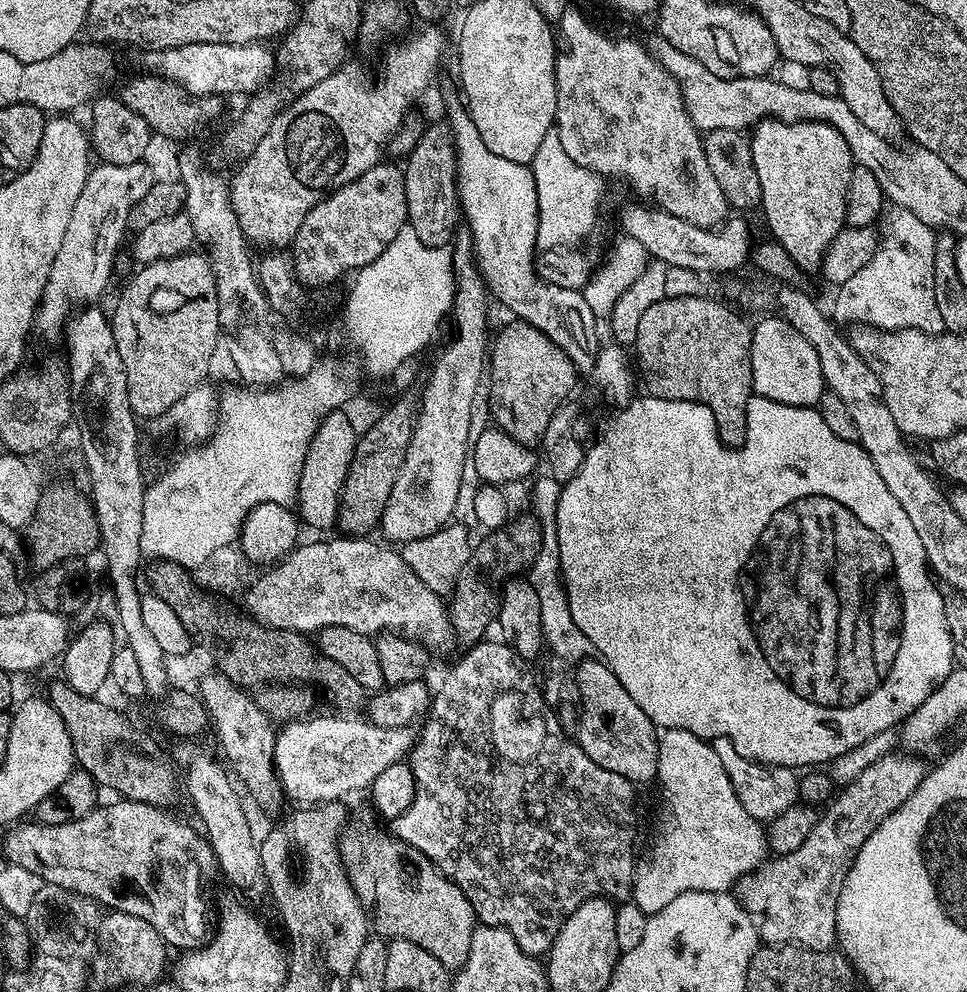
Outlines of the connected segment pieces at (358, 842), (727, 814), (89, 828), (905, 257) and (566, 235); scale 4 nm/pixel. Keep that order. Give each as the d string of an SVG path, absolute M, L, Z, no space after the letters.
M349 823L340 833L339 848L340 862L344 865L344 873L356 891L356 896L361 904L370 906L370 924L377 937L414 942L422 946L422 950L434 954L434 958L438 958L438 962L442 962L442 966L449 970L463 968L470 954L470 938L474 938L474 930L478 927L478 917L466 894L462 894L453 880L442 875L436 865L406 841L372 824Z
M677 728L663 729L658 739L656 780L664 805L648 860L637 863L630 893L630 900L647 917L670 906L678 894L735 889L741 878L756 871L770 856L765 825L742 806L711 743Z
M117 799L117 804L108 804L97 806L92 809L90 814L86 814L77 820L71 820L65 824L41 824L39 822L17 823L15 826L9 827L8 832L4 836L4 856L8 864L14 866L23 866L26 870L30 870L36 876L40 877L45 885L61 888L62 890L70 890L79 896L88 896L95 900L97 904L105 909L113 912L125 912L132 914L137 918L145 919L154 930L161 935L164 943L169 949L180 948L179 950L191 950L194 948L202 948L210 939L210 920L208 924L208 883L212 880L212 875L217 875L218 865L216 863L216 855L212 849L212 845L208 843L207 835L195 832L188 824L183 824L176 817L171 816L171 811L155 808L152 804L146 802L138 802L137 800Z
M895 206L889 207L883 213L883 224L884 232L882 228L880 245L876 248L874 258L870 258L870 262L866 262L866 266L862 266L862 270L858 270L858 274L850 278L850 282L835 289L836 305L833 306L831 315L841 325L848 324L847 326L869 324L872 328L885 332L913 328L933 334L943 333L942 317L938 314L938 306L934 306L934 250L937 233L930 226L926 226L922 218L914 218L910 210Z
M555 130L542 138L542 146L538 146L538 154L534 154L530 167L538 190L540 221L536 235L537 249L579 245L583 236L591 234L600 216L600 195L604 192L600 185L603 184L601 177L578 166L578 162L562 150L562 138L558 138Z

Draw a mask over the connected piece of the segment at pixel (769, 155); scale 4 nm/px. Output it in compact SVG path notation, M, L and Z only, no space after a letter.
M762 120L750 132L752 161L758 170L760 187L759 211L764 211L764 220L772 231L771 239L790 254L801 272L811 274L824 262L824 255L834 242L834 238L845 228L846 190L850 186L850 174L854 163L850 146L834 126L817 120L806 122L782 122L781 120Z

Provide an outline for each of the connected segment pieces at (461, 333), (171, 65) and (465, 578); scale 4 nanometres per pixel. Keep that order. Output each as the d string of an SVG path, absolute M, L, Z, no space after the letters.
M460 230L455 233L451 253L456 273L456 297L452 299L450 320L456 323L456 337L437 358L428 376L428 385L418 396L416 425L410 446L406 448L406 462L402 462L402 470L398 470L394 490L390 490L384 516L379 522L389 541L417 540L445 527L453 519L452 511L460 500L460 487L464 484L464 464L466 468L470 460L472 403L476 400L480 371L483 368L485 371L486 353L490 348L490 293L488 285L480 277L480 269L476 267L471 232Z
M195 44L147 53L146 59L153 73L173 80L193 98L221 98L231 92L255 94L269 83L272 71L278 68L273 49L259 44Z
M532 514L520 516L517 520L509 519L504 527L489 531L487 535L473 547L472 556L458 574L455 591L448 602L453 635L464 648L472 647L485 639L490 624L495 623L499 613L502 583L530 568L544 537L540 521Z

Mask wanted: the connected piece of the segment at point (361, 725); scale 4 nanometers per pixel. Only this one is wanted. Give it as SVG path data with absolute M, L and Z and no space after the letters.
M344 714L332 715L336 716L313 715L311 718L298 718L293 722L285 723L277 731L274 746L276 775L289 801L301 800L299 803L304 806L315 806L330 800L343 801L348 798L344 796L350 795L351 792L371 786L374 778L378 778L378 774L386 770L386 766L401 763L416 746L418 732L415 727L387 728L374 726L364 718L352 720L356 718L349 718Z

